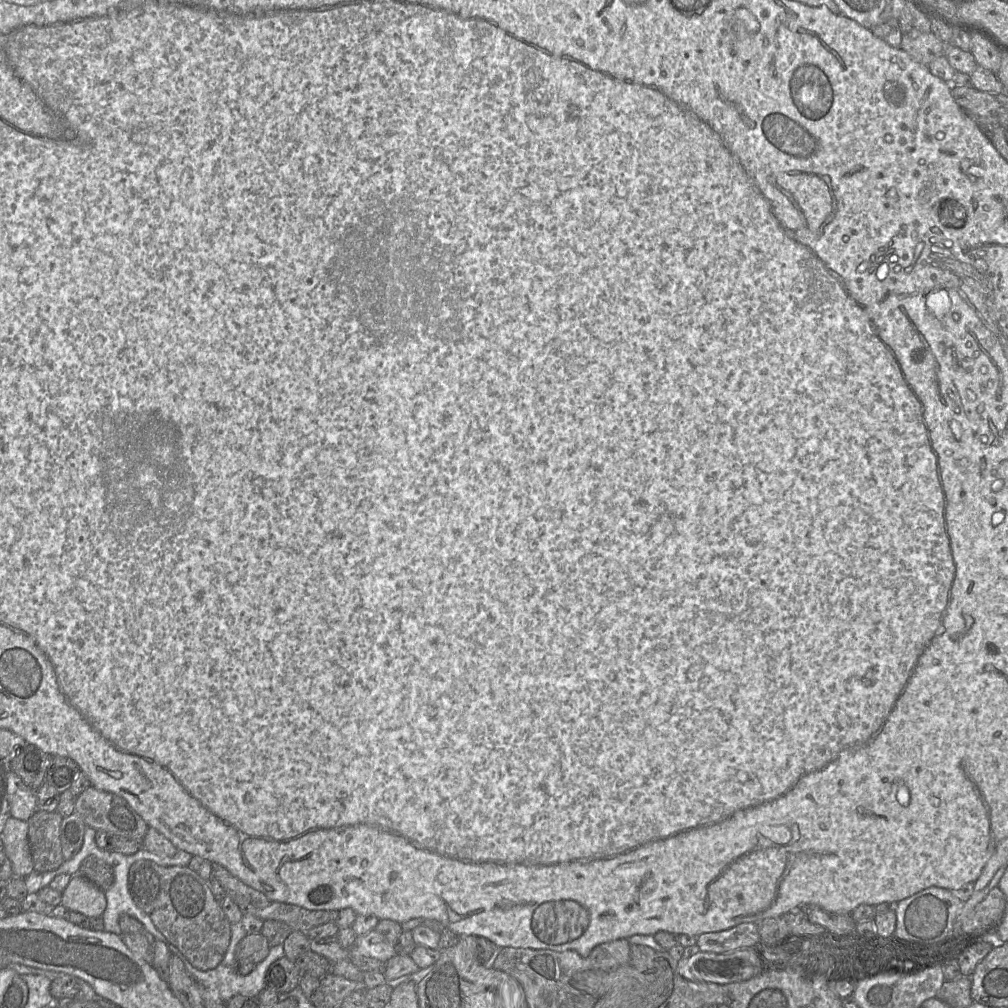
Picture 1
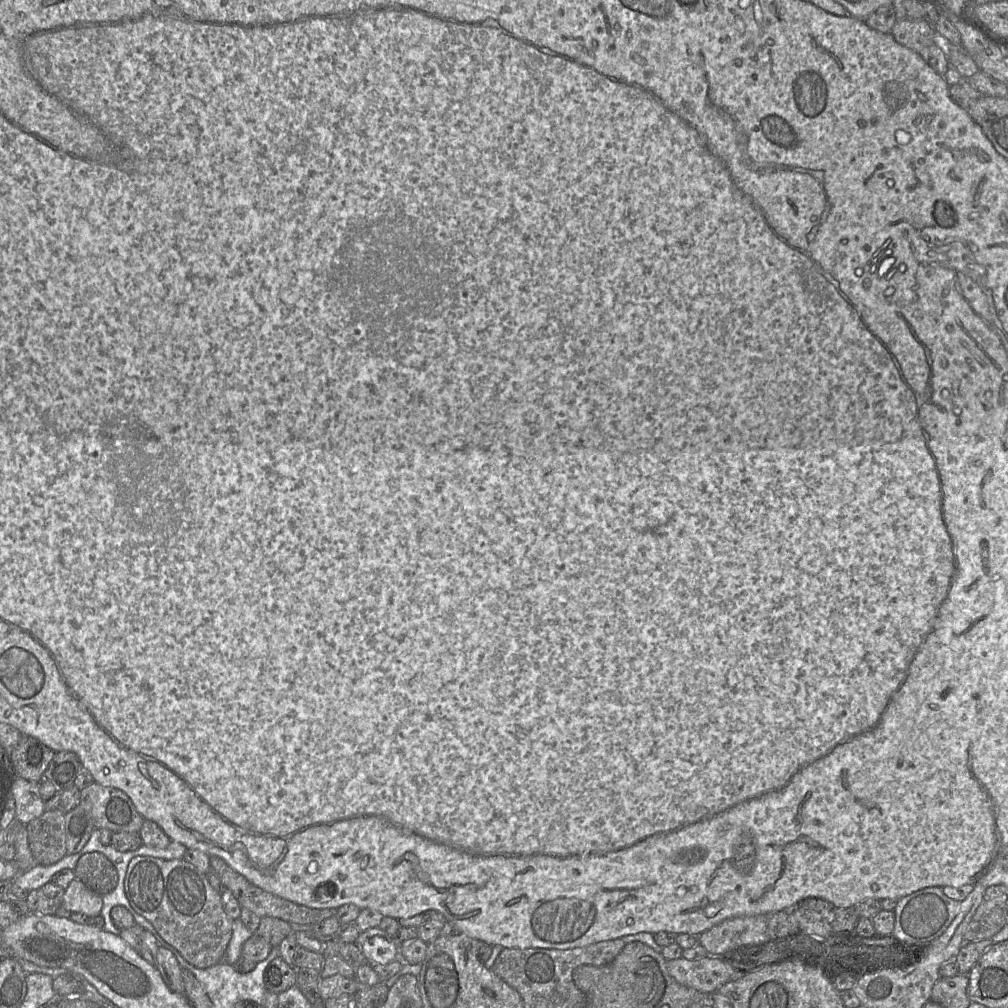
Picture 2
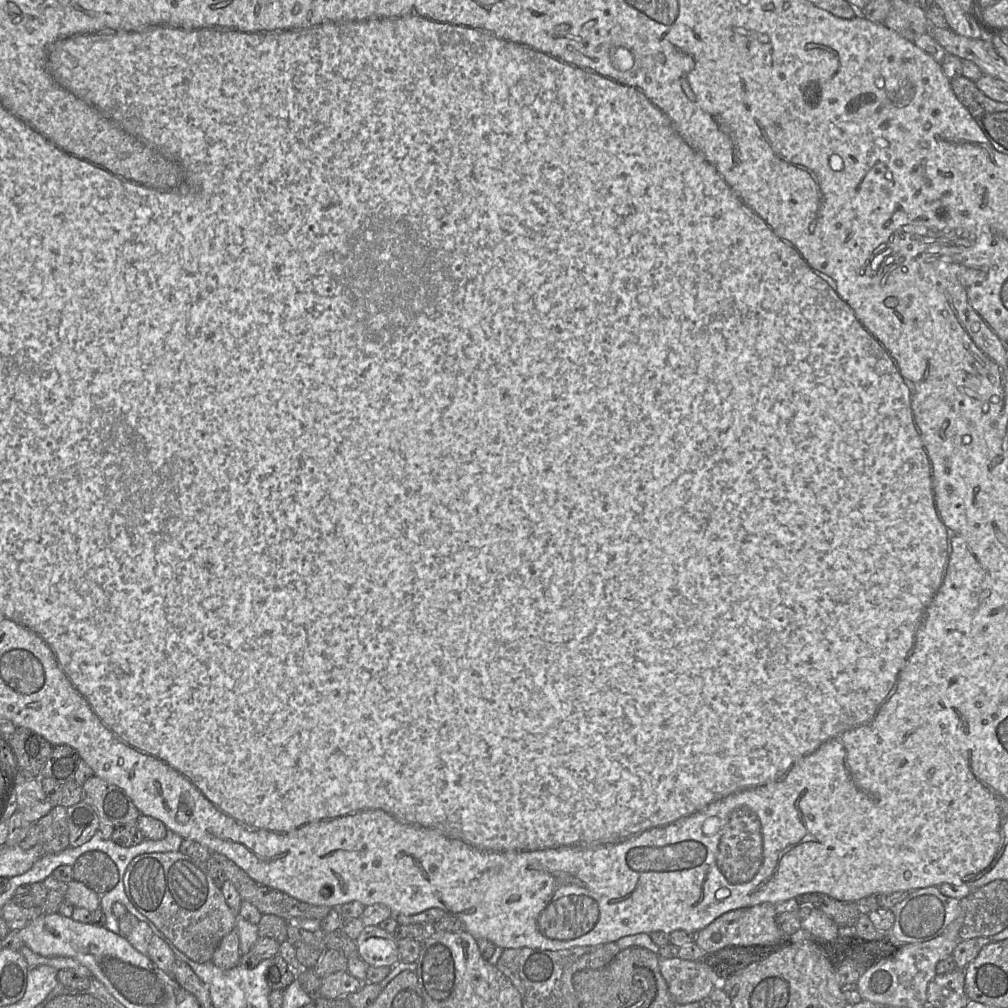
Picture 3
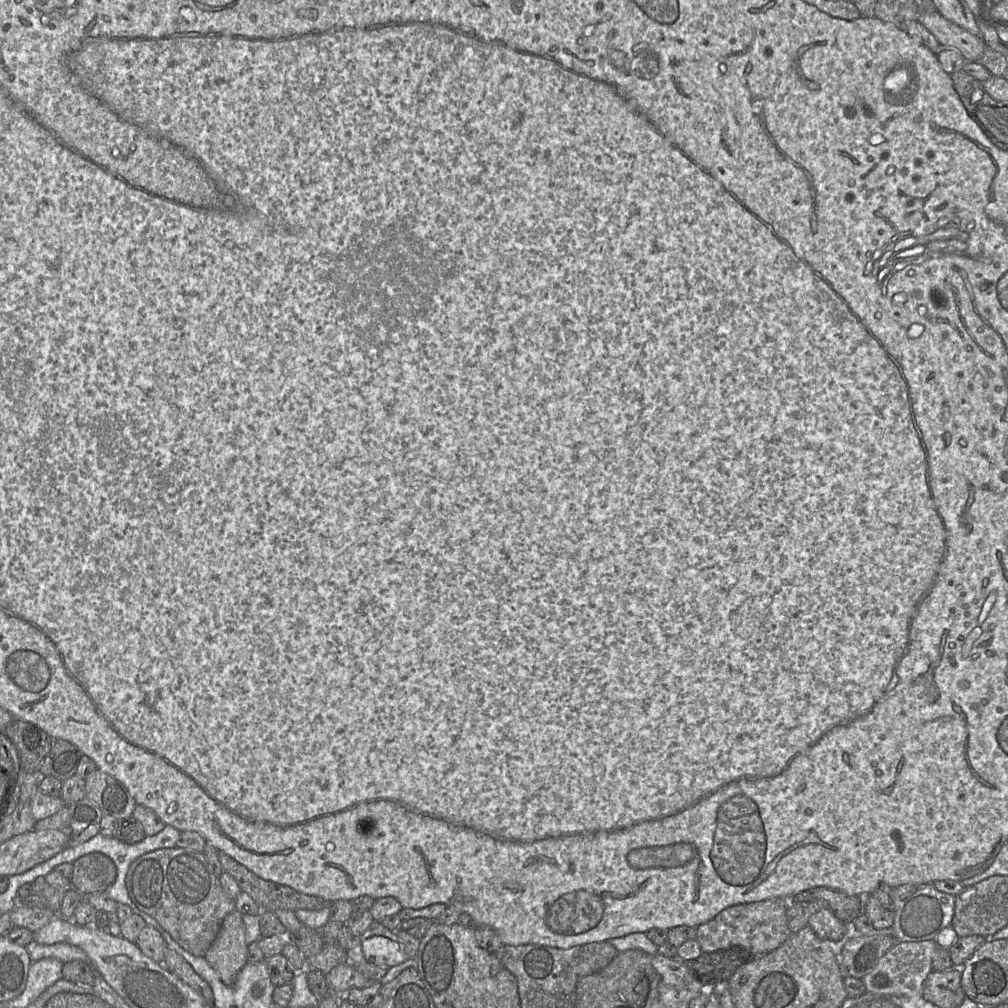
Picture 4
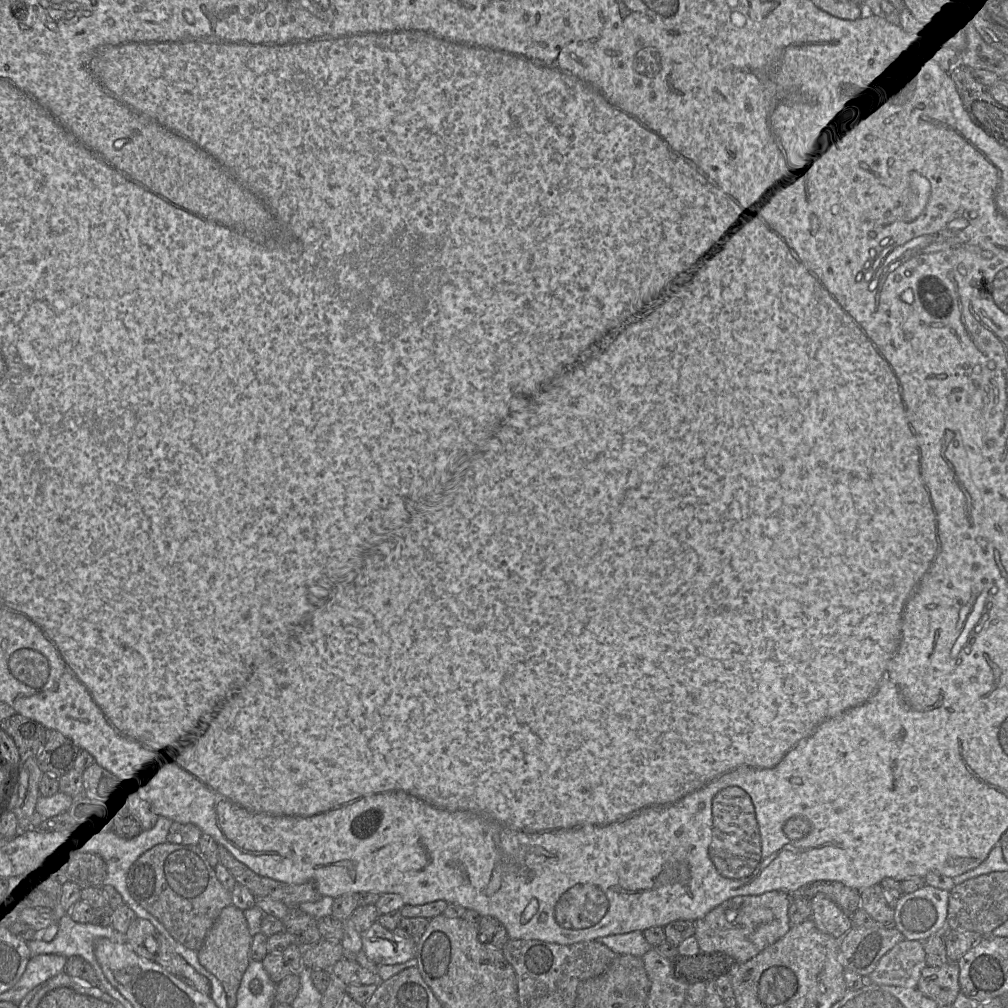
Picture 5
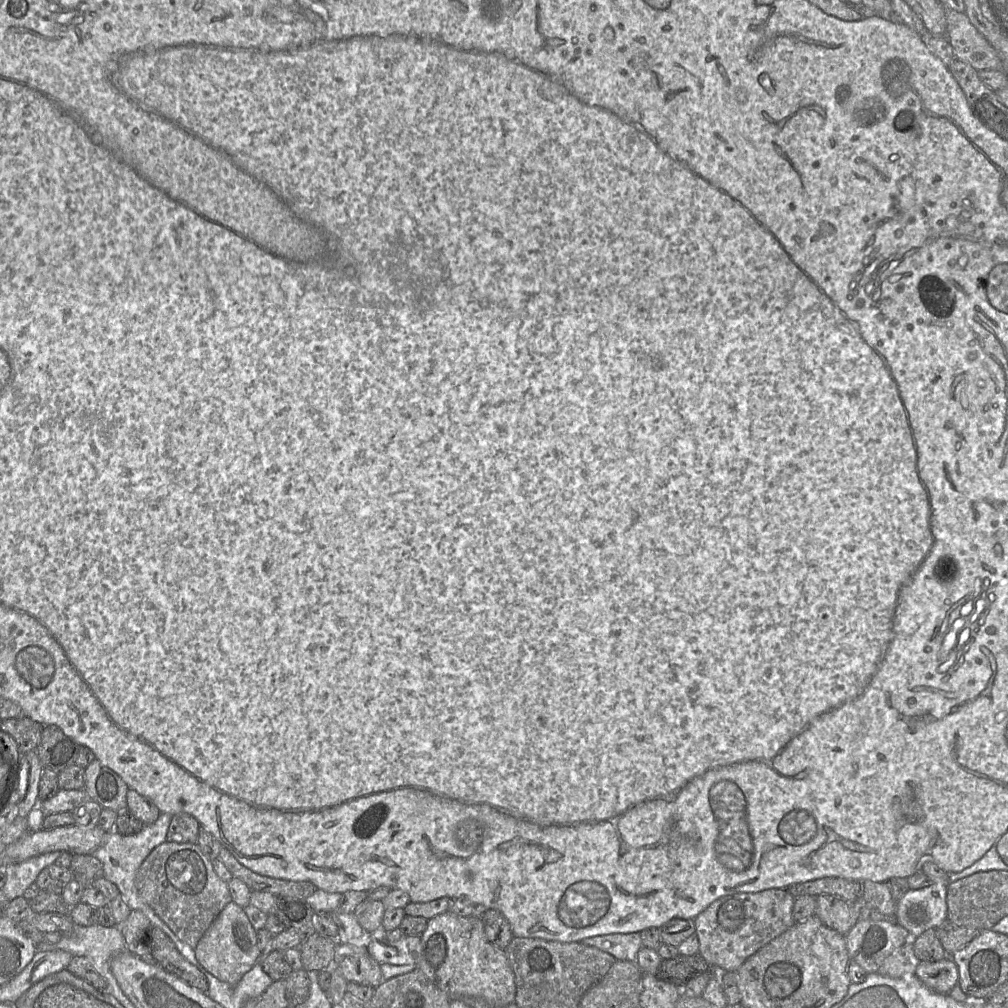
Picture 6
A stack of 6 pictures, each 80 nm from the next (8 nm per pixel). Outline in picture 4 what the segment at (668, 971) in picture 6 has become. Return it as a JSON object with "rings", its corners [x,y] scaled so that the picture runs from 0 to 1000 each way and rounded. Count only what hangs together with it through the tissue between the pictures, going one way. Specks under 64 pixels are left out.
{"rings":[[[727,938],[708,944],[697,944],[692,950],[681,953],[692,971],[704,979],[707,976],[722,972],[736,956],[746,950],[737,938]]]}

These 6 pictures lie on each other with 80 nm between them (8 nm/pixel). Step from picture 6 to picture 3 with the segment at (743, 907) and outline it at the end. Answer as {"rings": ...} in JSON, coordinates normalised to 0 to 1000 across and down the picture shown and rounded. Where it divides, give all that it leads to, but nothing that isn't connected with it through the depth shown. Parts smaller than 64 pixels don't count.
{"rings":[[[758,896],[750,899],[725,903],[710,911],[690,927],[690,937],[698,944],[707,945],[721,938],[771,939],[780,933],[779,927],[770,915],[773,899]]]}

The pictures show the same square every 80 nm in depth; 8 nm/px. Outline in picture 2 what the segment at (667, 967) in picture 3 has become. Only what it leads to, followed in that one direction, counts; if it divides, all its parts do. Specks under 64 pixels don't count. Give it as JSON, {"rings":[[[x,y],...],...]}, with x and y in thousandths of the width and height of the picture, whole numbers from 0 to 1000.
{"rings":[[[700,948],[683,952],[678,949],[662,953],[665,967],[679,978],[705,988],[715,978],[734,967],[717,949]]]}

